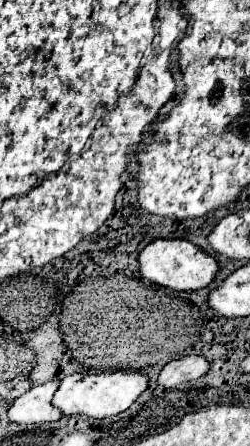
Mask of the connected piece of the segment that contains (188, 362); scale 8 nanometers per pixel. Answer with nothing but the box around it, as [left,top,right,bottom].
[157,355,209,387]

